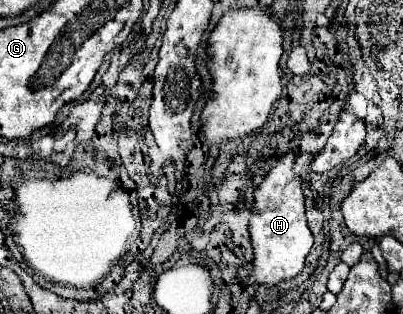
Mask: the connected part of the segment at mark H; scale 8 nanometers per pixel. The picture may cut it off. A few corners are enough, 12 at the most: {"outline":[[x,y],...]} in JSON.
{"outline":[[294,153],[254,191],[250,283],[294,279],[312,247]]}

